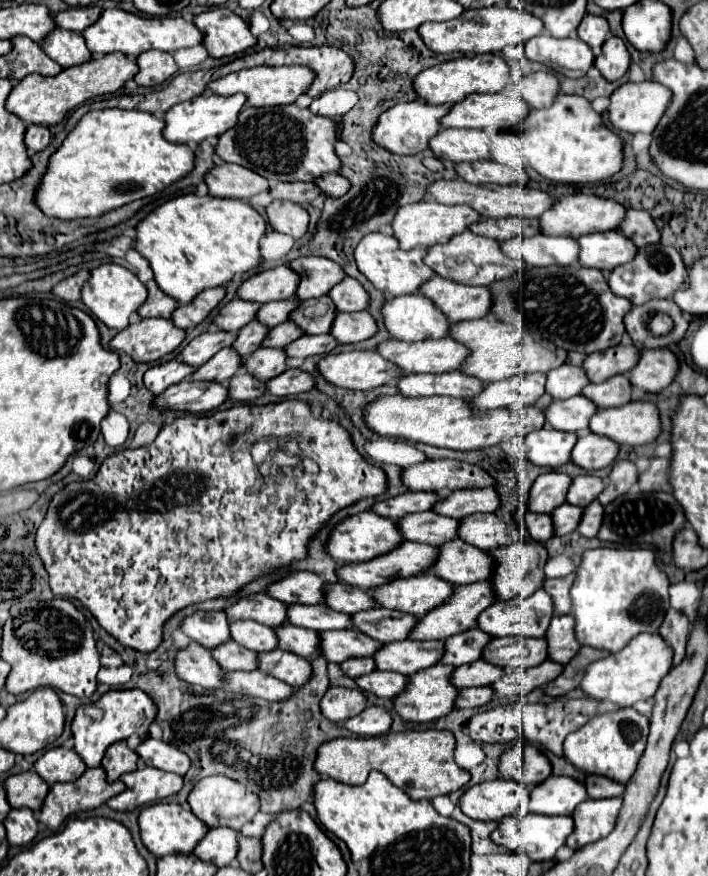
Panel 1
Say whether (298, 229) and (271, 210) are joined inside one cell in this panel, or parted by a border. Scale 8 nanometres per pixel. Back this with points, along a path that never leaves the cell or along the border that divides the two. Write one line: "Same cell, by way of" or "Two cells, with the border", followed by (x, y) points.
Same cell, by way of (285, 221)

